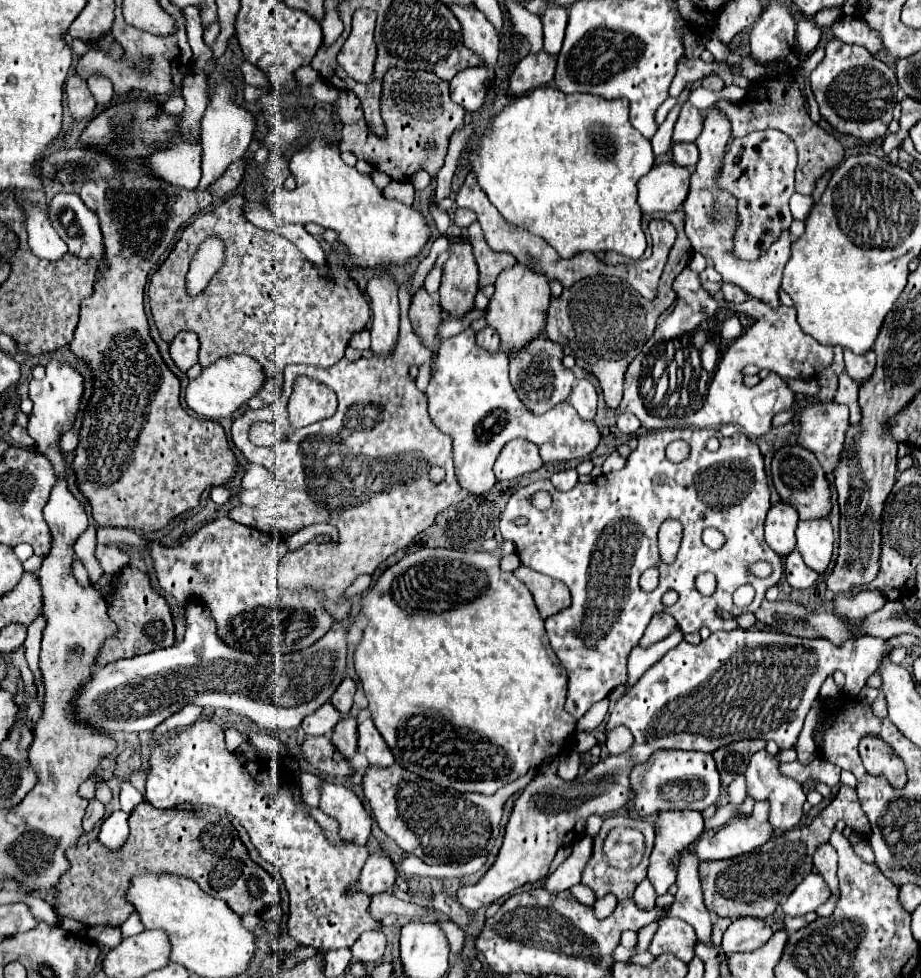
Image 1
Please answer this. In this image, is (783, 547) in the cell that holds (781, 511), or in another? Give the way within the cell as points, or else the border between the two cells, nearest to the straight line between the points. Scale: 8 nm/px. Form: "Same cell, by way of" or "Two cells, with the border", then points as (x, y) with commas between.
Same cell, by way of (789, 528)

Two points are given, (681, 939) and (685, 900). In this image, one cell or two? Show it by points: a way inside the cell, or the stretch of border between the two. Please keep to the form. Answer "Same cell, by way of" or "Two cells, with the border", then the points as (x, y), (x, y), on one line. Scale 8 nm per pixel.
Two cells, with the border (664, 917), (676, 916), (693, 925), (698, 941)

